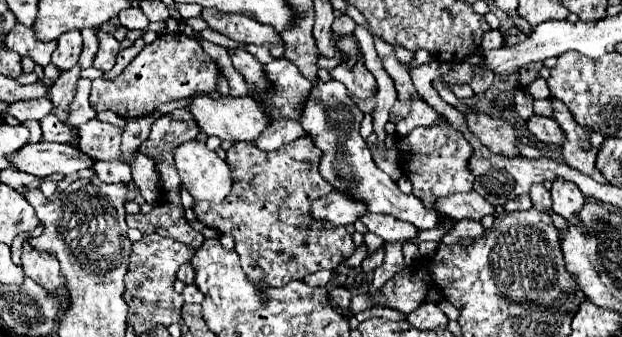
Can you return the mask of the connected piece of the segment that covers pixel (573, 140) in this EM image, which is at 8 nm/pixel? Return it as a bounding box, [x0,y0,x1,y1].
[549,97,605,183]

